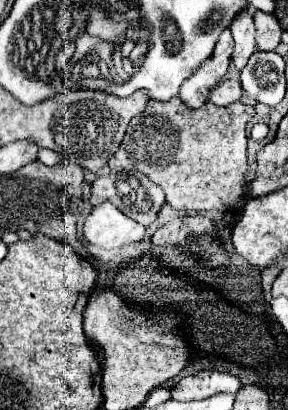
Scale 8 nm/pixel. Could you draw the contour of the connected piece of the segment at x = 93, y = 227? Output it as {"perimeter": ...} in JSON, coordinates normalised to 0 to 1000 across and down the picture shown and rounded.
{"perimeter":[[[382,490],[333,500],[292,539],[292,583],[361,607],[410,607],[493,588],[500,549],[438,529]]]}

